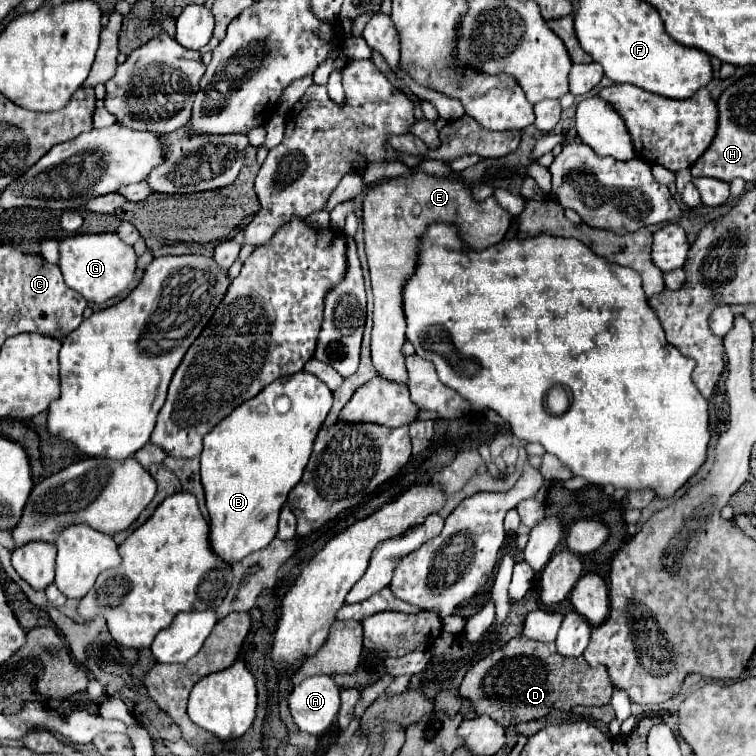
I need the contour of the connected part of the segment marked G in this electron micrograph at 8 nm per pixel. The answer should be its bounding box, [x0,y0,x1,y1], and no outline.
[58,233,136,303]

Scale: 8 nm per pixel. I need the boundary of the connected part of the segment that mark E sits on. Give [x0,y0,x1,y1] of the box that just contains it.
[362,167,512,383]

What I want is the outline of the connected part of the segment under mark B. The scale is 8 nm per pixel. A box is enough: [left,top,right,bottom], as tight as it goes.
[200,371,332,563]

